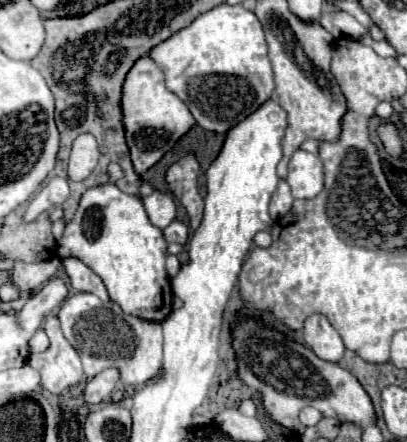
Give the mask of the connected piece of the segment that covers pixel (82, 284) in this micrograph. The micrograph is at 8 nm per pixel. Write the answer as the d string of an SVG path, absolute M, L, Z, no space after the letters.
M61 258L61 264L75 290L91 292L91 294L99 296L103 302L109 302L109 294L107 294L105 284L101 282L101 278L89 266L85 266L79 258Z

